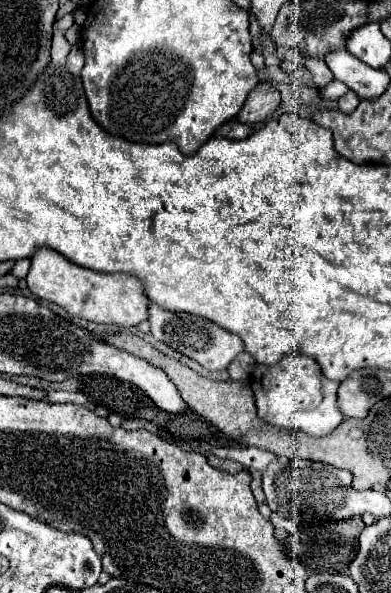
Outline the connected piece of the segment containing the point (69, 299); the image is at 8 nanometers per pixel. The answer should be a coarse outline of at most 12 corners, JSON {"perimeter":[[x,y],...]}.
{"perimeter":[[36,249],[28,289],[70,315],[132,327],[148,299],[130,275]]}

